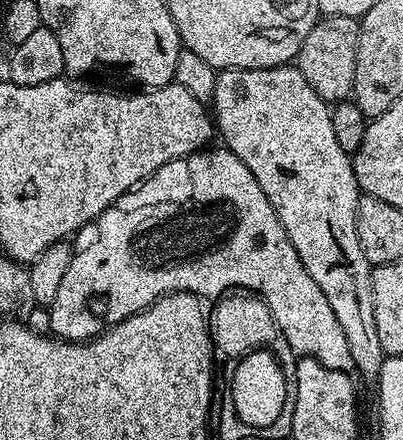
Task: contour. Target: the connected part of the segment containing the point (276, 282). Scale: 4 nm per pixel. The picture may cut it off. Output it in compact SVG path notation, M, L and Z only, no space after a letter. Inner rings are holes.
M224 146L206 147L204 150L194 152L192 156L184 156L178 160L167 162L167 166L163 166L153 176L147 180L142 180L136 188L133 189L135 194L135 232L129 238L121 238L121 226L117 230L117 218L119 218L119 208L112 205L106 212L99 214L90 224L85 224L72 237L73 257L71 258L71 266L67 270L67 275L63 278L63 283L59 286L59 295L55 298L55 302L48 305L51 314L51 333L54 337L68 340L70 342L84 342L92 340L95 336L100 336L107 328L123 322L127 318L131 318L135 313L143 311L145 308L152 306L161 296L167 296L170 292L192 292L194 296L202 298L220 298L230 290L244 290L251 293L257 293L270 308L270 313L276 313L277 322L281 323L284 329L285 337L290 339L293 347L301 349L301 352L313 352L316 357L327 358L325 356L325 342L329 346L329 338L325 338L325 326L317 324L323 322L325 318L329 320L331 314L335 314L335 310L331 310L331 306L327 303L327 298L323 294L323 290L319 290L319 286L315 286L315 278L311 278L311 274L307 274L307 270L303 266L303 262L299 258L299 254L295 250L295 246L291 246L291 238L287 238L287 230L283 230L283 222L279 222L279 214L275 214L275 206L271 206L271 202L267 202L267 194L263 194L263 190L259 186L259 182L255 182L255 174L251 174L251 170L247 170L247 166L234 152L230 152Z

